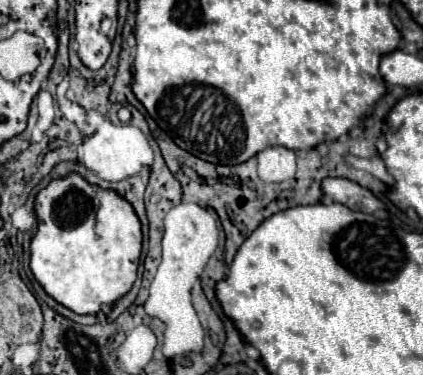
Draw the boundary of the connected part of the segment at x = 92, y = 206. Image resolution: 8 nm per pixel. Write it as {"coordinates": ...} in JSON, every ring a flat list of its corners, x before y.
{"coordinates":[[72,172,68,176,54,178,36,194,34,212,38,228,30,240,30,270,48,296,72,312,98,314,132,288,142,252,142,224,126,198,114,190,92,186,80,174]]}

